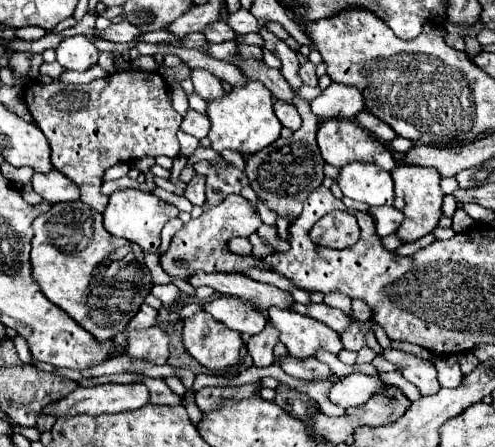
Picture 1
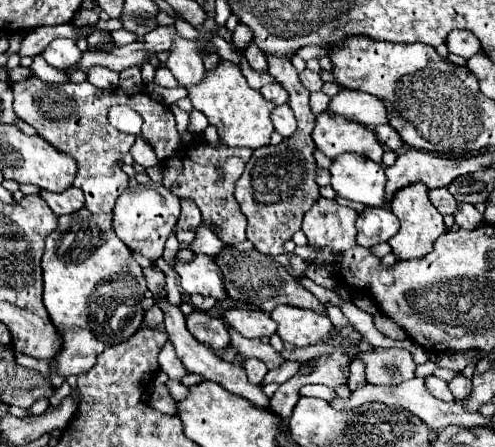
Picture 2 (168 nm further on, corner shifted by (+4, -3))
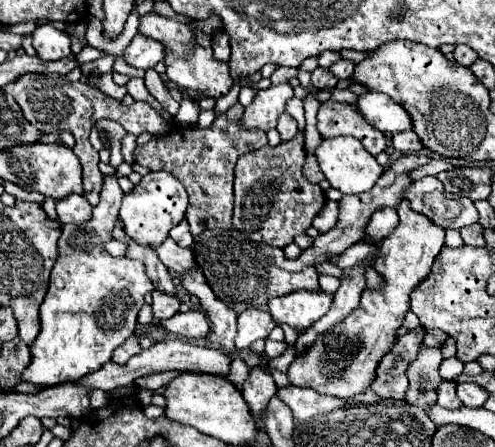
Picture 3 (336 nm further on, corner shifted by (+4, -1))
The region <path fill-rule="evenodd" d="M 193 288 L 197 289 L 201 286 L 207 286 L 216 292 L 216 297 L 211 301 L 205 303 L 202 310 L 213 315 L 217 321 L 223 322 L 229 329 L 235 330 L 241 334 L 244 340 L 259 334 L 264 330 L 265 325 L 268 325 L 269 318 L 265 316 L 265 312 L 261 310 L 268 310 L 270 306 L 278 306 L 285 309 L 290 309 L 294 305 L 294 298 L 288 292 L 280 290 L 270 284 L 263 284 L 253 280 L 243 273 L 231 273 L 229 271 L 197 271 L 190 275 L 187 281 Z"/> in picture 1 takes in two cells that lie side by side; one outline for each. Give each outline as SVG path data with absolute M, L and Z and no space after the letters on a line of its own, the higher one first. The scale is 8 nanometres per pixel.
M197 271L190 275L187 281L193 288L207 286L216 295L229 296L250 302L261 310L268 310L270 306L290 309L294 305L294 298L288 292L280 290L270 284L263 284L253 280L243 273L229 271Z
M218 295L202 307L217 321L241 334L244 340L259 334L269 323L269 318L260 308L235 297Z

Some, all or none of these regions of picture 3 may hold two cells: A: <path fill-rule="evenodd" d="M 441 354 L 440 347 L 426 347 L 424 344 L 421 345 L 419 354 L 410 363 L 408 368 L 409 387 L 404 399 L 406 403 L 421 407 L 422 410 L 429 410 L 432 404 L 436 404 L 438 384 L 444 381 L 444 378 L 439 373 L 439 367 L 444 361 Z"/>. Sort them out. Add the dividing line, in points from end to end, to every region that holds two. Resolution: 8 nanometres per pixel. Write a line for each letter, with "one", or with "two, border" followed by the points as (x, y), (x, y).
A: one

